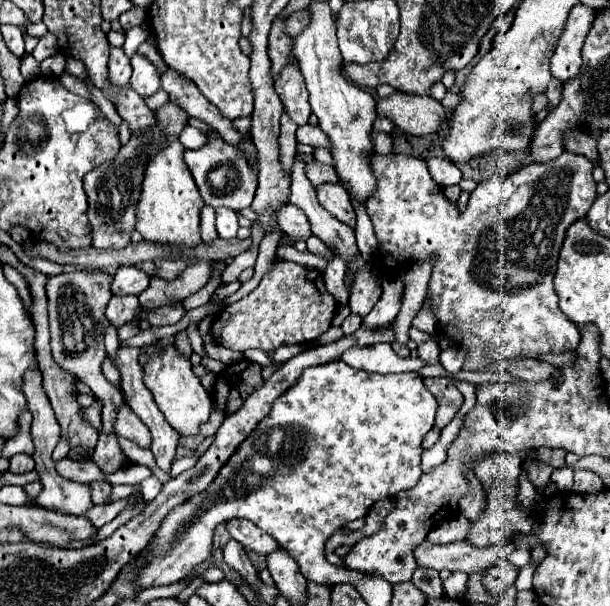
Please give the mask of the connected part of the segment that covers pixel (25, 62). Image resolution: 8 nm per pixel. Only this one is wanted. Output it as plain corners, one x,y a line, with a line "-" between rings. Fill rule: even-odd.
26,54
22,58
22,62
20,62
20,72
22,72
24,80
32,80
32,78
36,78
40,74
40,64
30,54

